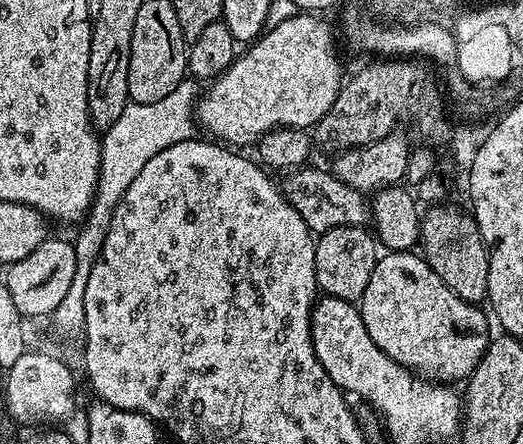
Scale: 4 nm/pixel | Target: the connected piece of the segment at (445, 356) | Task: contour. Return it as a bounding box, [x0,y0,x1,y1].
[358,250,490,385]

